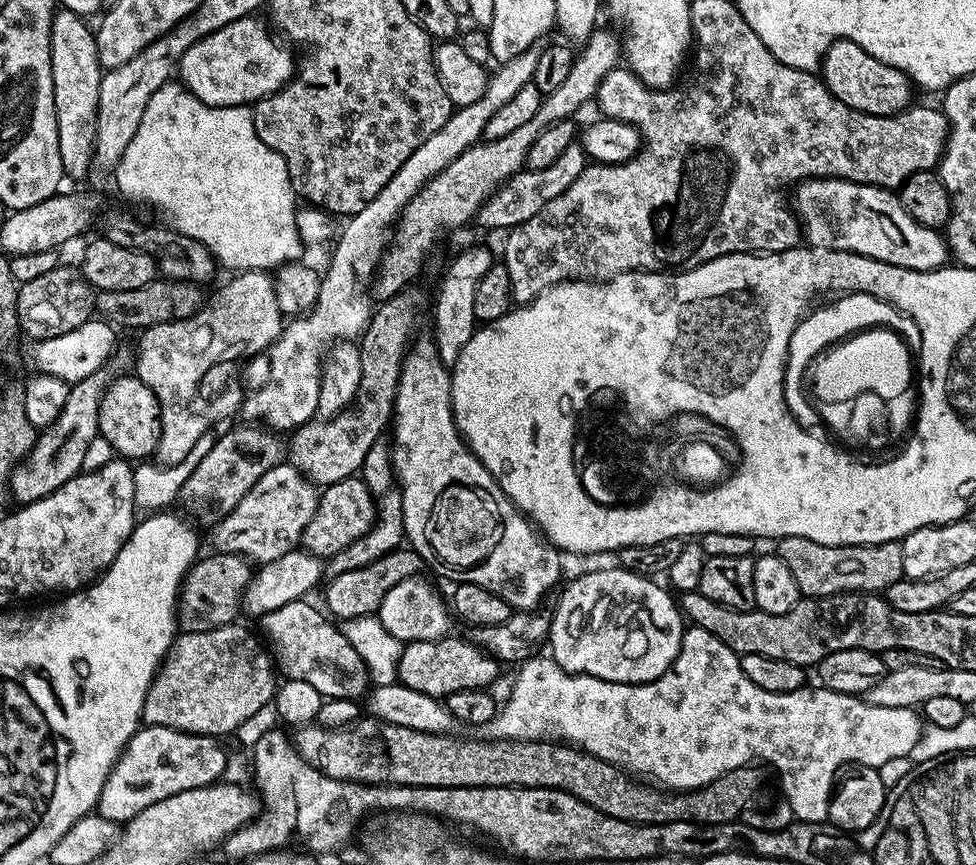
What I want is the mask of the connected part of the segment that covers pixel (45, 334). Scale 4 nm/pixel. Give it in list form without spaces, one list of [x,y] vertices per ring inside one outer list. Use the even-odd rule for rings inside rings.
[[[57,266],[30,282],[19,285],[16,290],[16,323],[19,331],[24,331],[39,342],[46,338],[58,338],[58,334],[70,334],[85,322],[93,319],[96,306],[96,292],[85,278],[83,271]]]

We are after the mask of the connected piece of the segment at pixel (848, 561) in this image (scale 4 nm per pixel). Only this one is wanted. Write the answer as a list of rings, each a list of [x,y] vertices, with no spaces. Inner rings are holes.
[[[797,536],[779,537],[775,555],[790,566],[794,582],[798,582],[801,597],[833,596],[843,592],[883,593],[894,582],[905,579],[902,570],[902,546],[891,540],[881,544],[862,546],[822,546],[822,542],[810,542],[810,538]]]

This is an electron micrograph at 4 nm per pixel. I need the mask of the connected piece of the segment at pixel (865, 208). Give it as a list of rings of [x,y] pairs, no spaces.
[[[802,180],[799,184],[795,185],[793,196],[790,196],[790,204],[794,209],[796,218],[800,222],[802,229],[802,236],[805,241],[813,249],[819,250],[825,248],[826,250],[834,250],[835,252],[853,252],[854,254],[860,254],[871,260],[877,260],[878,262],[886,262],[887,264],[893,264],[899,268],[909,268],[910,270],[922,270],[923,272],[933,272],[935,268],[945,267],[949,263],[950,253],[948,250],[948,241],[937,229],[927,228],[922,226],[918,222],[914,222],[914,218],[910,218],[910,214],[906,214],[906,210],[902,206],[899,195],[895,191],[886,188],[876,188],[872,184],[855,184],[849,180]]]

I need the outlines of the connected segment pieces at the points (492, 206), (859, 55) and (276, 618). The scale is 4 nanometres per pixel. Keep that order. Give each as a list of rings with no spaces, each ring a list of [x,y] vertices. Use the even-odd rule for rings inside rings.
[[[573,142],[566,146],[566,151],[553,164],[546,166],[546,170],[521,170],[514,174],[491,198],[485,200],[476,215],[475,223],[481,224],[484,228],[516,228],[522,222],[526,222],[526,218],[534,218],[534,214],[538,214],[538,210],[542,210],[542,206],[550,202],[550,198],[558,198],[562,190],[570,190],[570,186],[578,178],[578,174],[582,174],[585,166],[583,146],[579,142]]]
[[[836,40],[830,45],[820,61],[818,75],[838,102],[846,102],[846,106],[862,114],[896,116],[913,103],[914,85],[905,72],[886,62],[878,62],[878,58],[866,54],[862,46],[849,40]]]
[[[307,599],[295,600],[261,617],[275,665],[285,679],[310,683],[327,699],[363,697],[370,686],[368,667],[342,630]]]

